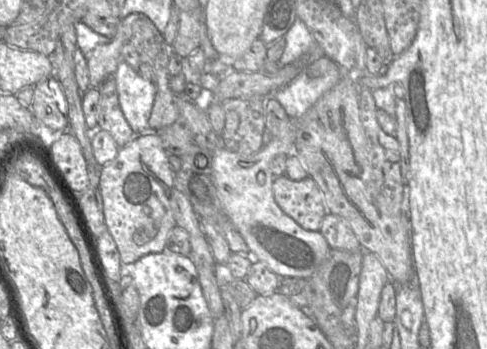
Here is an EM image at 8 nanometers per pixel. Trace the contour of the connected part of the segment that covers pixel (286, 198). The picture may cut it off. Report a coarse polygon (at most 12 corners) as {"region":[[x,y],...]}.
{"region":[[275,177],[274,199],[309,231],[319,231],[328,213],[311,177]]}

